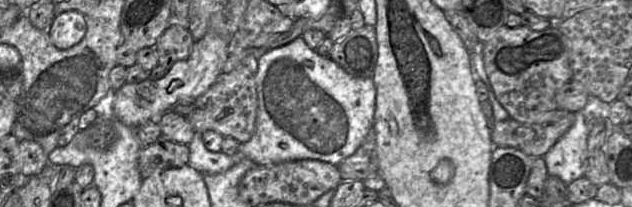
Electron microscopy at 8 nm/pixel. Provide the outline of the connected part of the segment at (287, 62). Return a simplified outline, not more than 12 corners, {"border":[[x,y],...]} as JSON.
{"border":[[300,36],[257,60],[253,136],[234,155],[202,133],[188,165],[220,174],[335,166],[373,128],[376,89]]}

